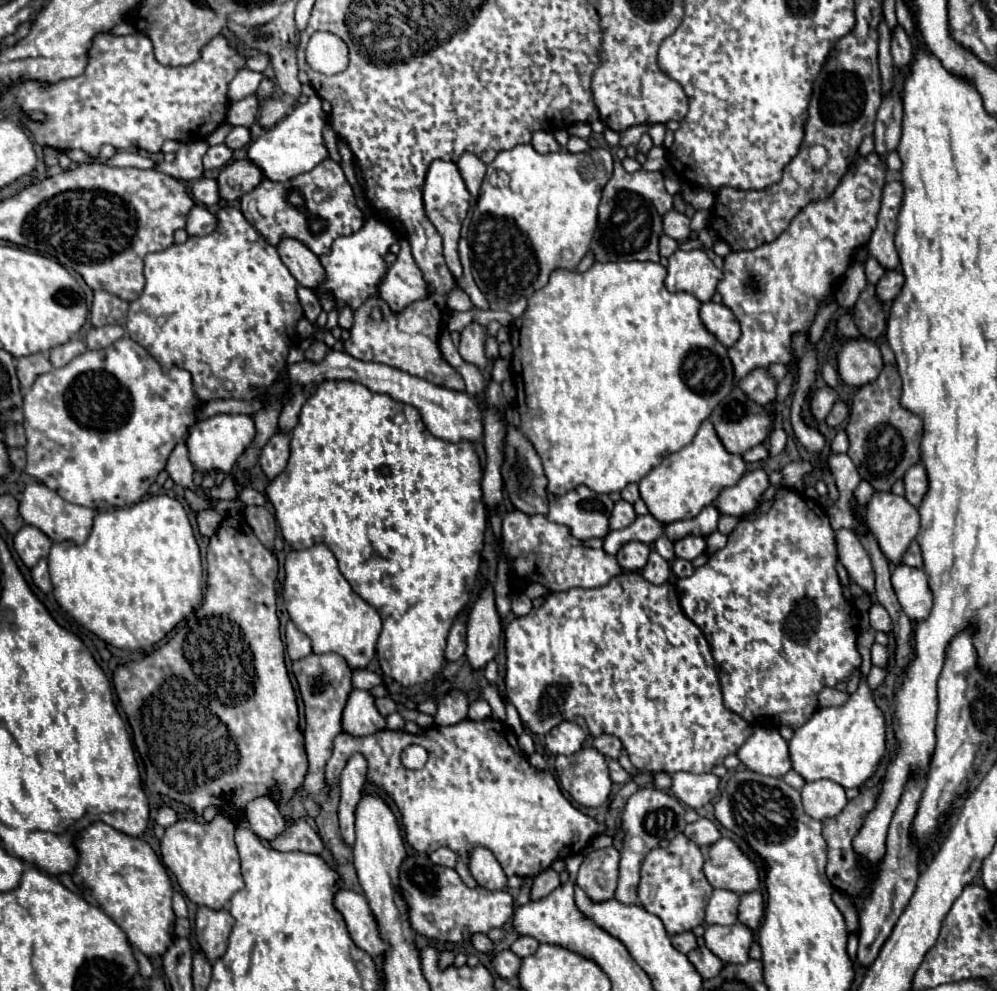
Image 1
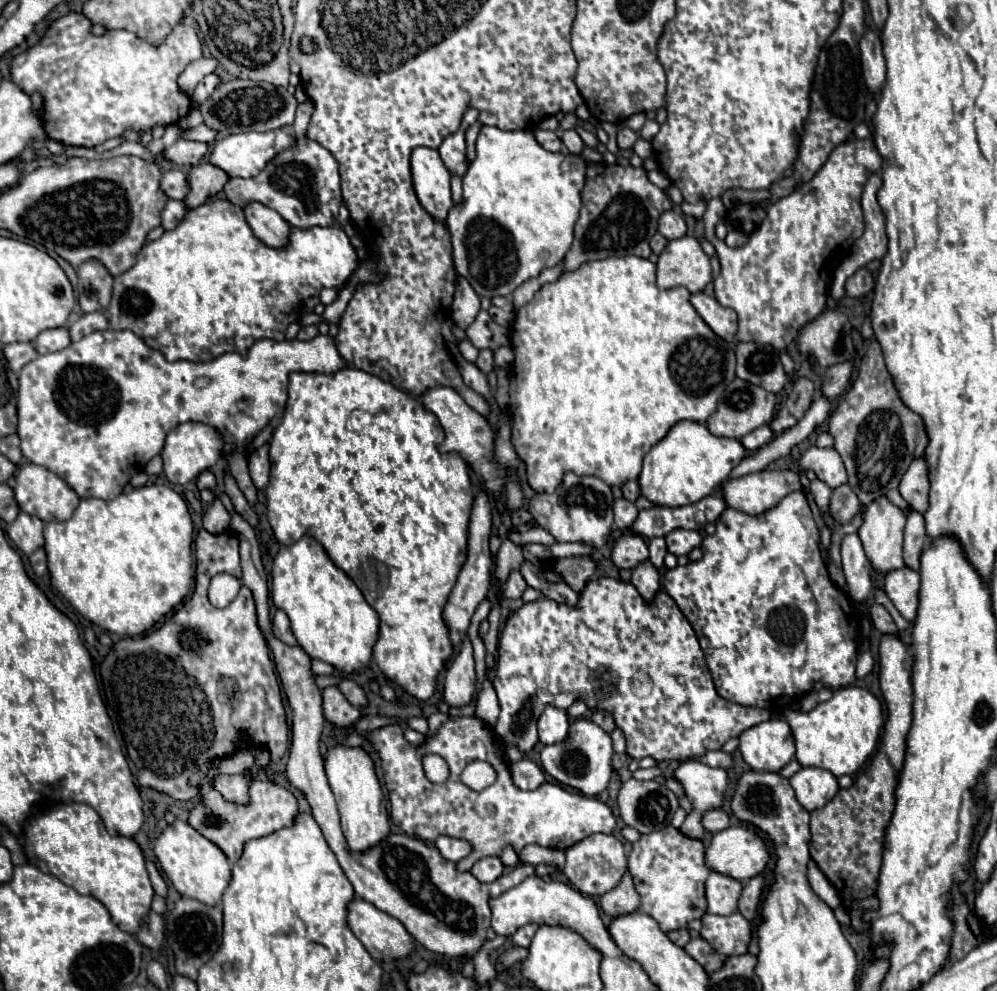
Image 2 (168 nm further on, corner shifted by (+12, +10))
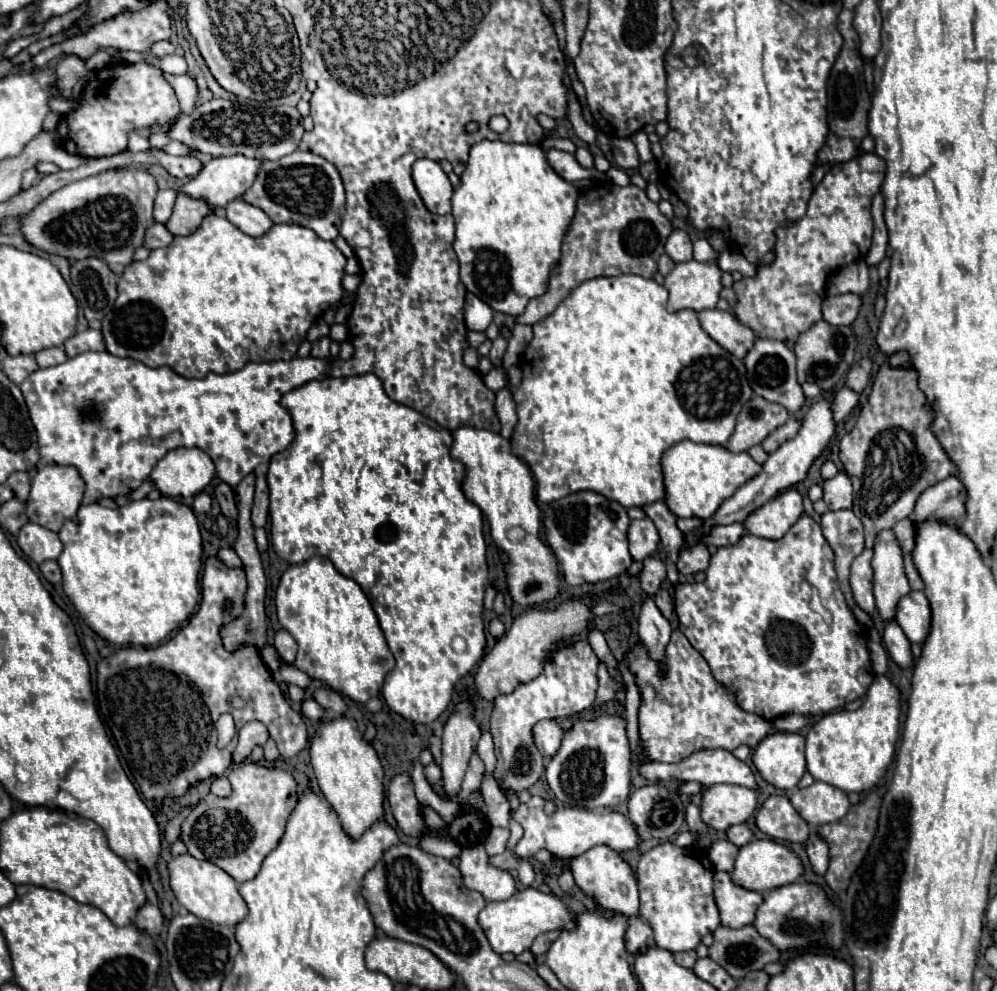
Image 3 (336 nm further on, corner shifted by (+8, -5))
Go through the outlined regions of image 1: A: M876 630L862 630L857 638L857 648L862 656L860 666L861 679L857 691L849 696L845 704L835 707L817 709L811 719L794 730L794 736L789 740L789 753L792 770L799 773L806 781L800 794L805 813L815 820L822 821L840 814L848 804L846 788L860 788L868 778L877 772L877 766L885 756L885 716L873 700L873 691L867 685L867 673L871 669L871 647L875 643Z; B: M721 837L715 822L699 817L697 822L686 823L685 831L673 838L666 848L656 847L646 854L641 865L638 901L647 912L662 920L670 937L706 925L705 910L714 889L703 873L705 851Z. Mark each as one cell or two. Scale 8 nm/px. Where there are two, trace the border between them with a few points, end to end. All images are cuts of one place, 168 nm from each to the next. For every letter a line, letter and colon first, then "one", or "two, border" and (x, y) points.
A: two, border (806, 782), (825, 778), (836, 781), (845, 788)
B: two, border (682, 834), (684, 833), (694, 841), (704, 852)

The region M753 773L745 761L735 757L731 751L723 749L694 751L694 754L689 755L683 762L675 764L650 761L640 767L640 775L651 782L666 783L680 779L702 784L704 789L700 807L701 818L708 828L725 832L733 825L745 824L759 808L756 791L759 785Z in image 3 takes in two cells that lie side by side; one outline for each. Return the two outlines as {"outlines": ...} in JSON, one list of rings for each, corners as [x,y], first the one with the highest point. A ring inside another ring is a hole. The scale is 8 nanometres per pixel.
{"outlines":[[[[723,749],[694,751],[694,754],[689,755],[683,762],[675,764],[650,761],[640,767],[640,775],[651,782],[666,783],[673,779],[680,779],[684,782],[696,781],[702,784],[704,788],[717,784],[735,784],[757,790],[759,785],[757,785],[758,782],[753,773],[751,767],[745,761],[735,757],[731,751]]],[[[717,784],[702,790],[701,818],[708,828],[727,831],[733,825],[745,824],[759,808],[758,793],[742,785]]]]}

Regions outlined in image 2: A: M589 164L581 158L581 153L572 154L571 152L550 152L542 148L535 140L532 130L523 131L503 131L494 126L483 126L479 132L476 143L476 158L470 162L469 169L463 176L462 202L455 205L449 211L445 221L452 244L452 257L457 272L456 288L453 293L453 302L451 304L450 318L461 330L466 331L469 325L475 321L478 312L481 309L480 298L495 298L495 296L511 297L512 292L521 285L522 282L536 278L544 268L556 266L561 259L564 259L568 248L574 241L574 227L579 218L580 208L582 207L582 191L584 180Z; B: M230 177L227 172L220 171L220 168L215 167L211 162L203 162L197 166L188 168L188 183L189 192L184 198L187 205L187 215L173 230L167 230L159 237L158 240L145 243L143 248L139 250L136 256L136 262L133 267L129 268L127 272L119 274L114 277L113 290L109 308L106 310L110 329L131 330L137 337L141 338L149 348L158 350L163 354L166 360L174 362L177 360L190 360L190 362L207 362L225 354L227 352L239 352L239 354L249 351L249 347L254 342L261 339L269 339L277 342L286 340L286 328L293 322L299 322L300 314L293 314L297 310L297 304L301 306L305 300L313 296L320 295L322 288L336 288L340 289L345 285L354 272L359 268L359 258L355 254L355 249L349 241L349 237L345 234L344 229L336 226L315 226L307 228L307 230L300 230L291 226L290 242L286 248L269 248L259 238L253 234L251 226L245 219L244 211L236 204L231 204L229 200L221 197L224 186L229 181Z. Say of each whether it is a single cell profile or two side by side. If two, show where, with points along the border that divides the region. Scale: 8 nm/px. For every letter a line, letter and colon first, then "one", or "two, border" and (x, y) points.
A: two, border (458, 276), (462, 276), (480, 297)
B: two, border (220, 196), (213, 196), (196, 207), (188, 209)

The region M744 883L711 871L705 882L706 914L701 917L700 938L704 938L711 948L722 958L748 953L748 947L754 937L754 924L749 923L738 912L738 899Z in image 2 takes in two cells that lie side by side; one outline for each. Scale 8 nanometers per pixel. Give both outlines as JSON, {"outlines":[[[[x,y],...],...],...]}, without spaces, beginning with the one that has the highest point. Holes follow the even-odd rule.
{"outlines":[[[[711,871],[705,882],[706,913],[728,916],[738,911],[738,899],[744,883]]],[[[735,911],[728,916],[706,913],[700,919],[700,938],[704,938],[722,958],[748,953],[749,944],[754,937],[754,924],[749,923],[747,919],[743,918],[741,913]]]]}

